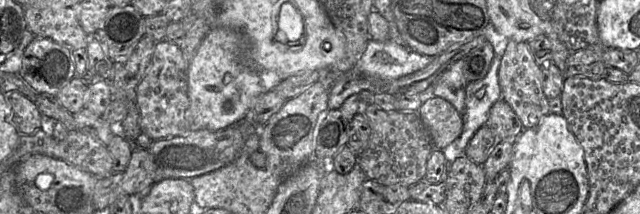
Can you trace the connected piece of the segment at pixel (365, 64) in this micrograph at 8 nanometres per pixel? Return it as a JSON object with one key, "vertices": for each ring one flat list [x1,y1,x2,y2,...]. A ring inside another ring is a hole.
{"vertices":[[370,39,366,50,356,65,344,73,343,78,335,82,330,89,328,109,339,109,343,102,353,94,359,94,363,90,373,93,372,83,369,80,394,80,415,73,427,67,434,57,422,55,393,41,380,42]]}

